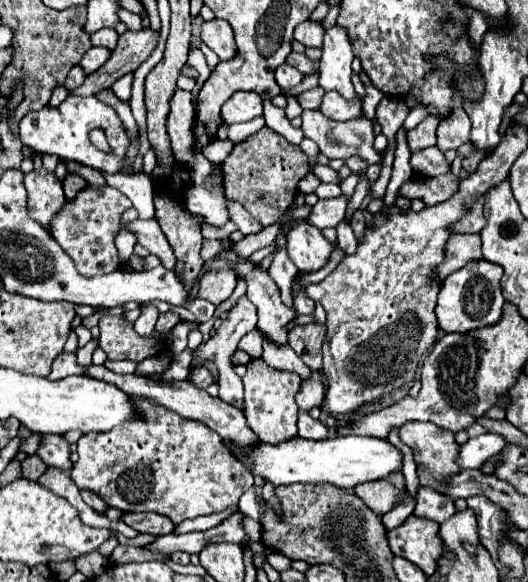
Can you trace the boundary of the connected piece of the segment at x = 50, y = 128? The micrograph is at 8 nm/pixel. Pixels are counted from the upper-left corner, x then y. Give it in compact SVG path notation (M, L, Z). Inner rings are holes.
M68 96L56 108L44 106L38 112L28 112L20 122L20 138L22 138L24 146L30 146L40 154L56 154L60 160L74 160L74 162L92 166L96 170L104 170L108 174L122 170L122 160L126 154L126 148L130 146L130 140L124 132L124 126L120 122L118 114L94 96L86 96L86 98ZM92 128L102 128L106 132L108 140L112 140L112 148L114 148L112 154L106 154L106 152L94 148L94 144L88 138L88 132Z

